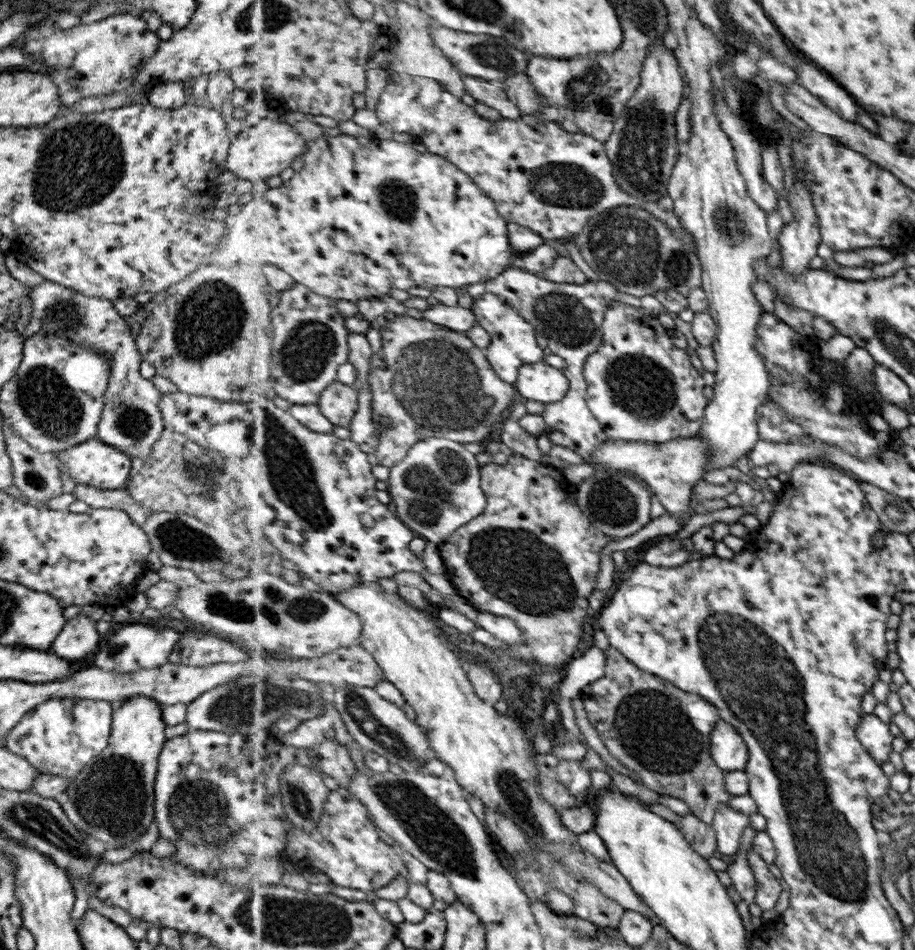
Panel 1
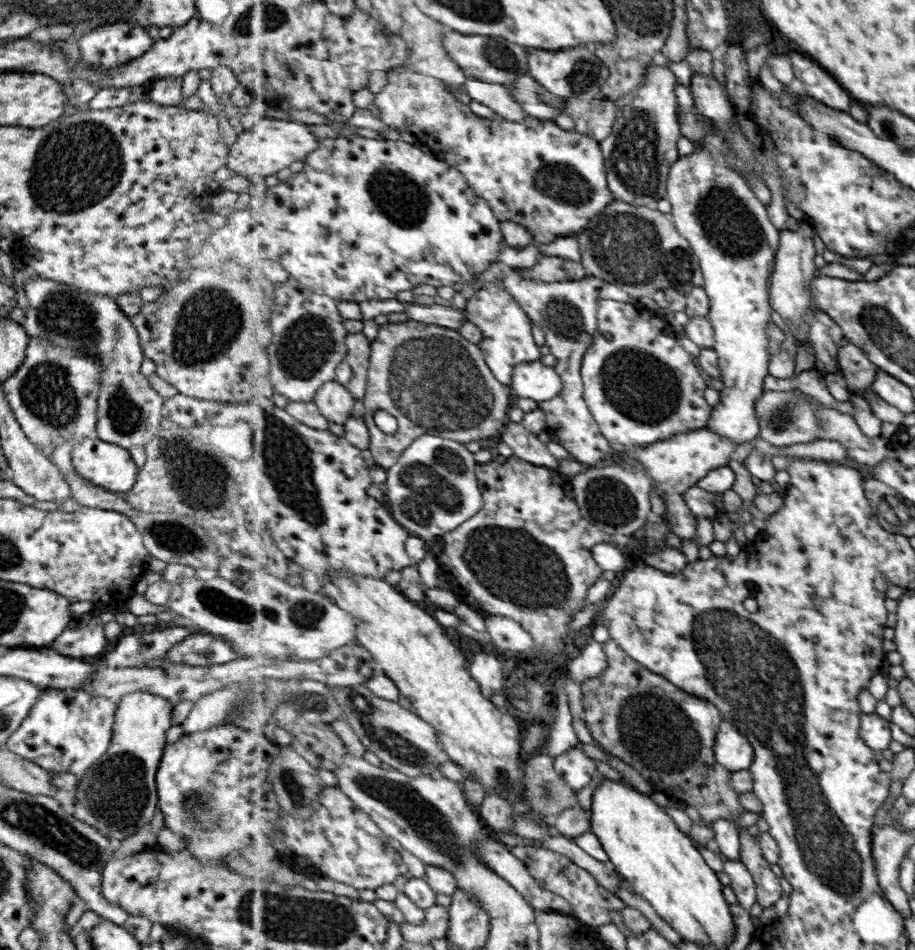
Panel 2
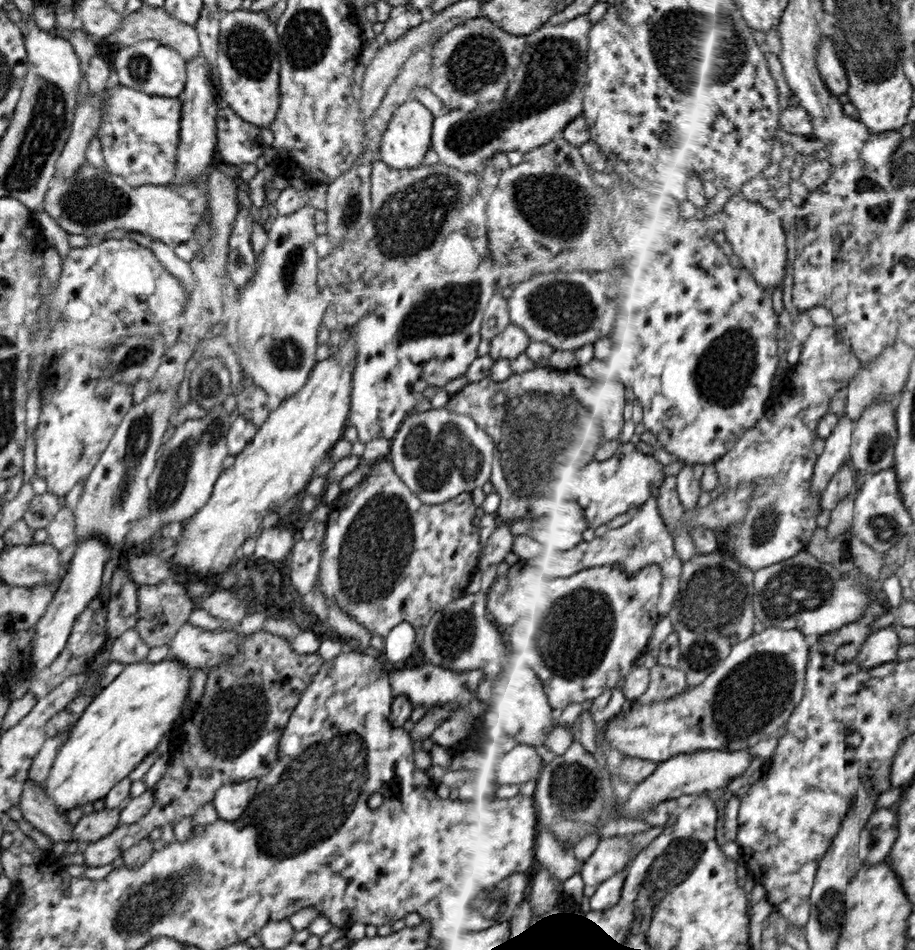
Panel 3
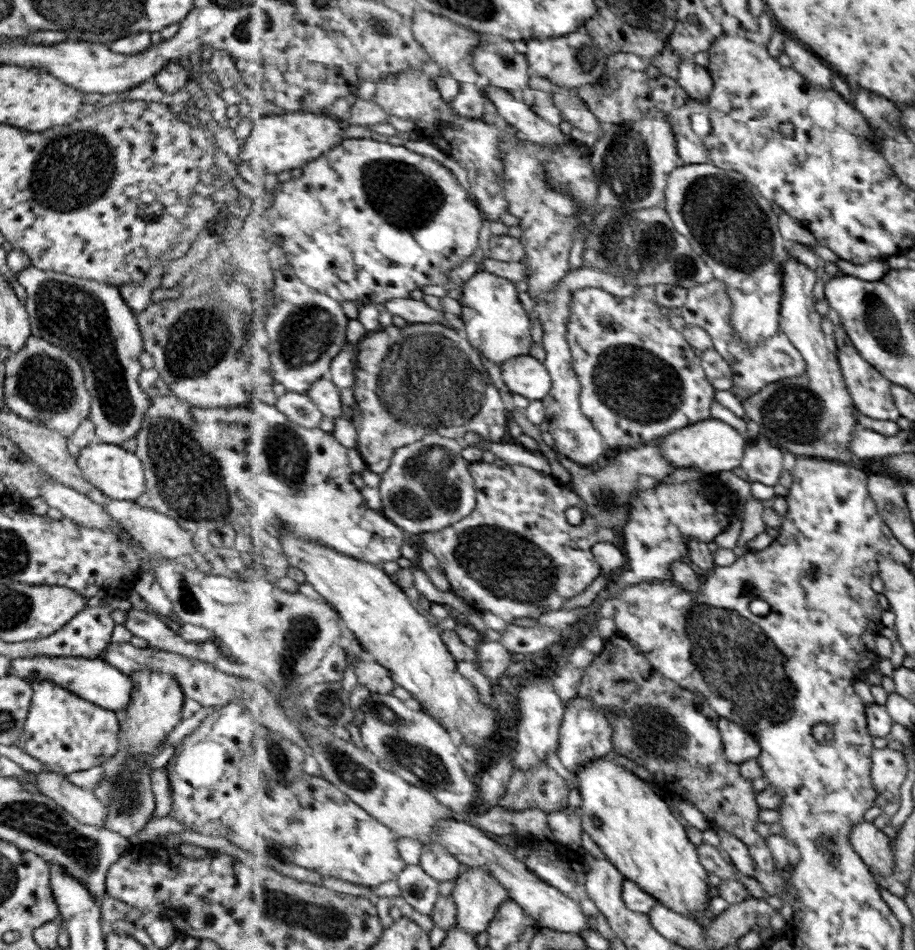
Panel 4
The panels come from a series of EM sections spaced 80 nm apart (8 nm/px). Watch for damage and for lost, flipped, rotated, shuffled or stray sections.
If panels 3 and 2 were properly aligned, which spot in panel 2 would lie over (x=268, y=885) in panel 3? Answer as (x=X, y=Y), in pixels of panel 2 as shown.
(x=826, y=726)

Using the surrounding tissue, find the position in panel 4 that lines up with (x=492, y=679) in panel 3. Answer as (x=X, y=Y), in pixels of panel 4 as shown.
(x=658, y=473)

